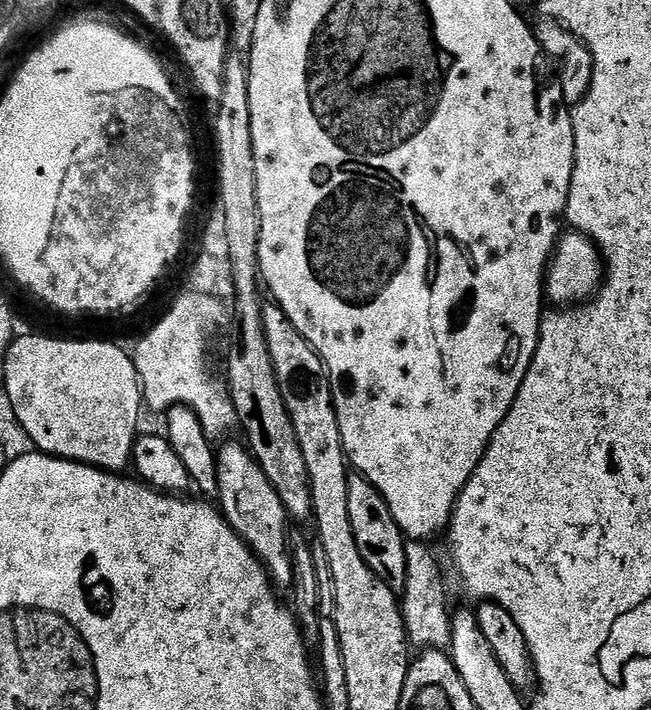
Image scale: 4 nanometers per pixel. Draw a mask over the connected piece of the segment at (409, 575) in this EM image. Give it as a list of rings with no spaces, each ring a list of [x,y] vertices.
[[[416,542],[406,550],[406,582],[402,593],[404,628],[408,631],[409,641],[417,644],[417,649],[447,649],[452,629],[452,612],[448,608],[448,596],[444,593],[444,580],[440,568],[432,557],[429,545]]]

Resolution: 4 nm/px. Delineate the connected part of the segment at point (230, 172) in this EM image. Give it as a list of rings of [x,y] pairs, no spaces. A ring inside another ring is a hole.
[[[229,51],[224,63],[224,81],[222,94],[218,101],[220,109],[216,112],[216,180],[220,183],[220,204],[218,210],[226,214],[226,238],[230,249],[230,270],[234,274],[234,290],[236,295],[230,301],[230,322],[232,318],[232,345],[228,348],[228,378],[226,385],[231,392],[236,407],[236,419],[239,427],[244,427],[243,439],[252,456],[260,464],[261,470],[270,478],[270,486],[278,490],[278,498],[282,498],[282,506],[293,521],[312,520],[312,495],[310,494],[310,478],[306,474],[306,462],[302,459],[302,446],[298,446],[298,438],[294,434],[294,422],[290,422],[290,414],[286,410],[286,402],[282,402],[282,394],[278,390],[278,382],[274,374],[274,364],[266,346],[266,336],[262,326],[262,310],[264,304],[260,300],[262,293],[262,277],[260,275],[260,211],[258,210],[258,182],[254,166],[254,138],[250,122],[250,82],[248,81],[248,61],[245,53]]]

